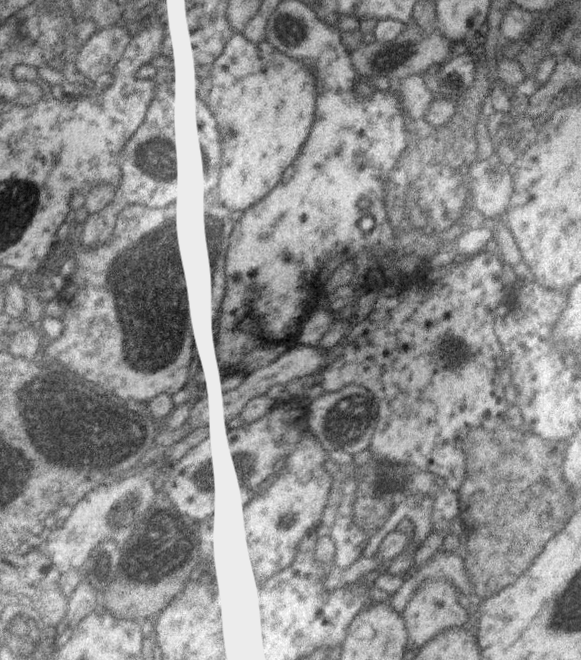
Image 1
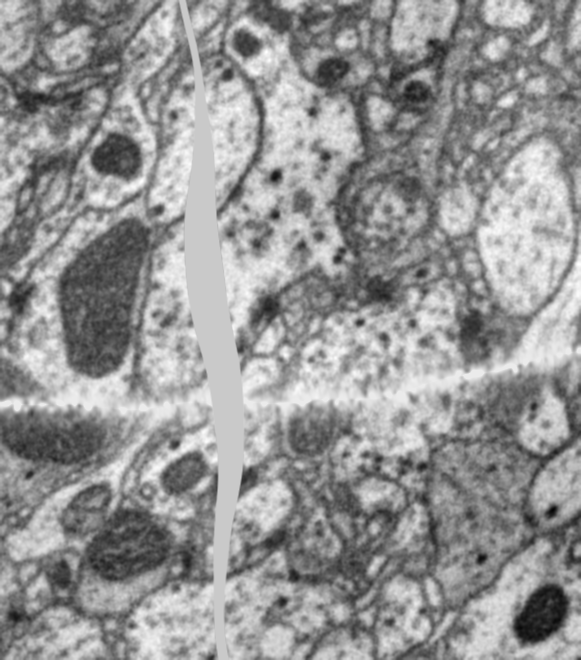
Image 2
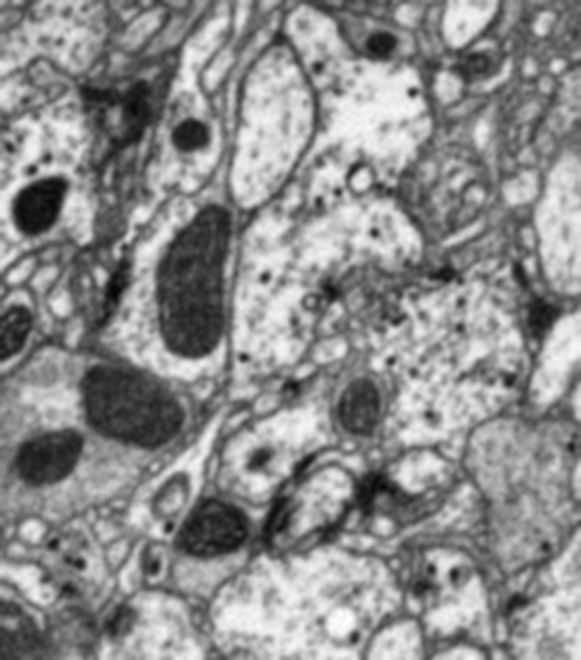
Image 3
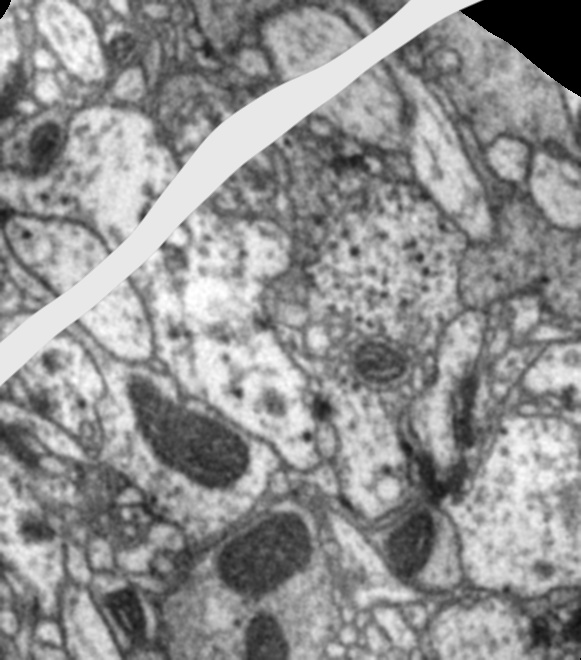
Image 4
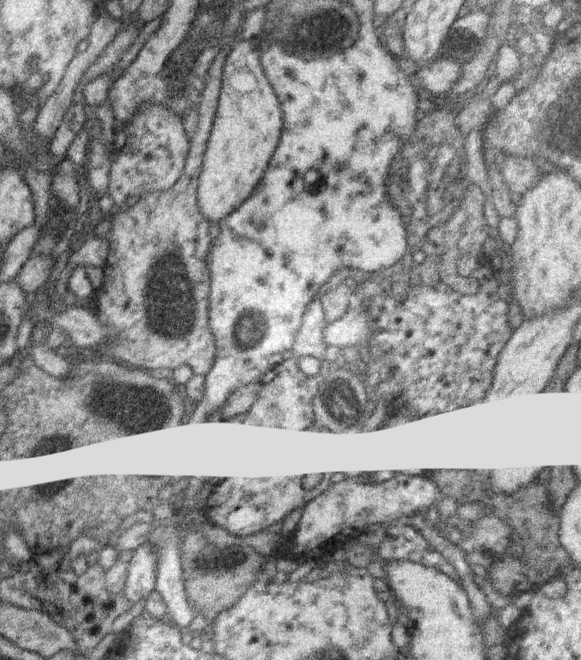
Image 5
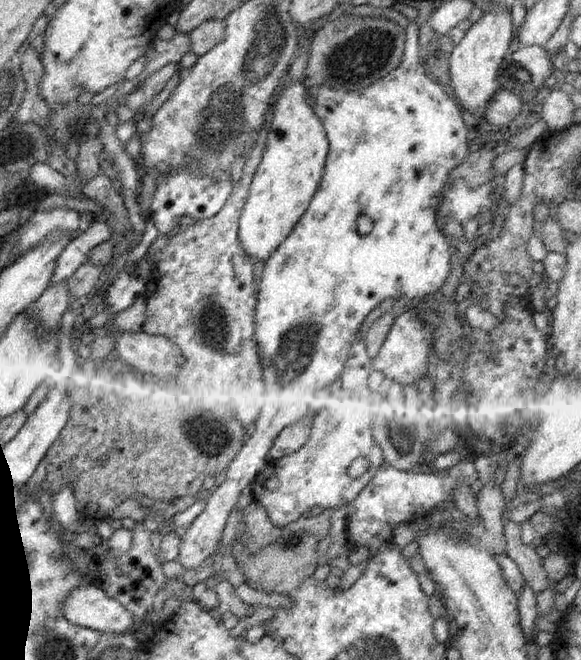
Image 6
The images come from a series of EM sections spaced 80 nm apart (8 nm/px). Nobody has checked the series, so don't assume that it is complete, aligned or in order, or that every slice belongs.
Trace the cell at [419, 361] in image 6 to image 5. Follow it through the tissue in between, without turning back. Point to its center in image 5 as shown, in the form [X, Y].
[354, 330]

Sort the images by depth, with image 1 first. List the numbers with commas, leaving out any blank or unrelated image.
1, 2, 3, 4, 5, 6

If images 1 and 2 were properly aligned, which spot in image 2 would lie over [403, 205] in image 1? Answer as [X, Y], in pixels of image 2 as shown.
[355, 217]

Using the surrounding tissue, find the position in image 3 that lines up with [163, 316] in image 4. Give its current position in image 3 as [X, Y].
[287, 209]

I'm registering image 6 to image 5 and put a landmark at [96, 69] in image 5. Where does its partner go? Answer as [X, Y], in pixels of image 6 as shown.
[143, 94]

